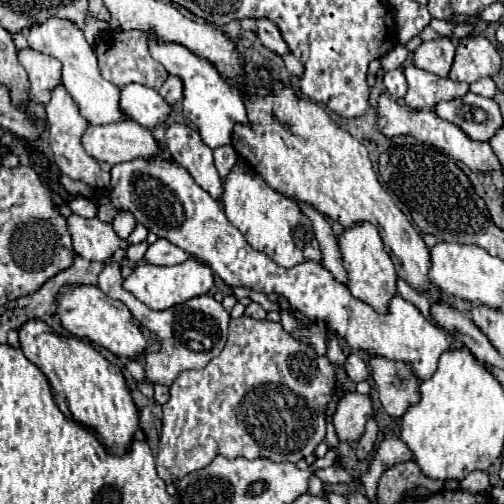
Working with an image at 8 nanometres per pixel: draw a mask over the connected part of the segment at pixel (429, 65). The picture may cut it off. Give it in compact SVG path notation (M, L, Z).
M449 37L423 41L421 47L417 47L417 51L413 53L415 67L435 73L437 77L449 77L453 57L455 57L455 43Z

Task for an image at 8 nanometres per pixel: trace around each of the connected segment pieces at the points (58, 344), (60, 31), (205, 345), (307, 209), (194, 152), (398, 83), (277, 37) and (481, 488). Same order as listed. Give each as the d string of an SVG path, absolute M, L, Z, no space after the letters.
M39 319L21 325L19 341L25 357L47 375L57 407L61 407L67 417L93 431L109 453L123 455L139 427L139 411L131 401L121 369L117 367L117 373L111 373L111 363L91 343L75 337L63 339Z
M51 17L49 21L41 25L33 25L27 33L29 47L41 53L47 53L63 63L63 85L67 87L69 95L75 99L75 103L81 109L81 115L91 125L103 125L103 123L115 123L125 119L125 113L119 109L119 87L115 87L111 81L103 79L97 69L97 59L93 49L83 37L83 31L73 25L73 21L65 21L59 17Z
M117 251L111 259L111 263L105 265L103 273L99 275L99 289L113 297L123 301L133 317L147 327L149 331L155 331L161 337L161 353L149 353L145 355L145 369L147 369L147 379L155 385L171 385L175 381L175 377L185 371L185 369L203 369L213 357L217 357L225 343L227 343L227 323L229 323L229 313L223 309L221 303L217 303L211 295L199 295L193 297L181 305L175 305L171 309L165 311L153 311L147 305L143 305L141 301L137 301L129 291L125 291L121 287L121 271L119 271L119 261L125 257L123 251Z
M297 203L301 213L305 213L305 217L309 217L311 225L313 225L313 233L319 241L321 253L323 253L323 265L329 273L333 273L335 281L341 281L345 285L345 281L349 281L349 277L345 277L345 267L341 265L341 249L337 245L337 237L329 225L329 221L325 219L325 215L321 215L315 207L307 205L307 203Z
M171 125L165 131L165 143L171 157L189 171L189 175L205 189L215 201L221 203L223 181L213 165L213 151L203 145L199 133L185 125Z
M393 69L393 71L387 71L385 77L383 77L383 83L389 91L389 95L393 99L401 99L405 97L407 93L407 81L405 81L405 75L403 75L403 69Z
M257 19L257 37L261 39L261 43L267 49L271 49L277 55L283 55L283 53L289 51L287 43L283 41L283 37L281 37L281 33L277 29L277 25L271 23L269 19Z
M473 471L469 473L463 481L461 481L461 489L467 493L491 493L491 485L489 485L489 477L485 471Z

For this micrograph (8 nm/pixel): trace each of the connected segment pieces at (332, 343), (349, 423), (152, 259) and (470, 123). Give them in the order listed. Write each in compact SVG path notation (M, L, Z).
M331 335L329 337L329 349L327 349L327 359L335 365L335 367L343 367L345 365L345 355L343 355L343 351L341 351L341 347L339 347L339 341L337 341L337 337L335 335Z
M357 391L345 393L333 415L333 425L335 425L337 437L341 441L357 441L363 435L365 423L371 415L373 415L371 397L359 395Z
M157 239L153 245L149 245L145 259L151 265L177 265L177 263L185 263L187 259L193 259L193 255L185 253L183 249L179 249L171 241Z
M467 93L449 103L439 103L433 109L439 117L459 125L471 139L489 141L503 127L503 115L493 99Z

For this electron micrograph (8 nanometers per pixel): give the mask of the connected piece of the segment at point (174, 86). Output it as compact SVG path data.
M169 75L169 79L159 89L159 93L161 93L161 97L165 97L167 105L175 105L183 97L183 85L181 85L181 81L177 77Z

